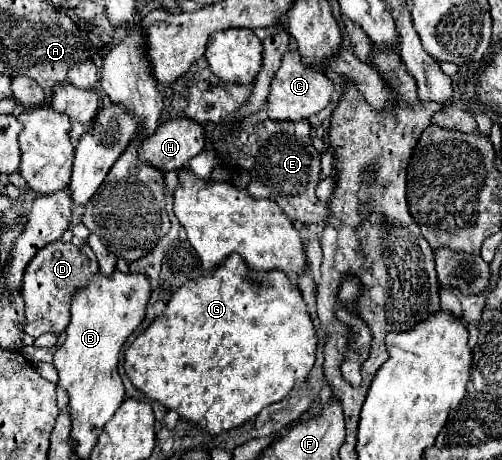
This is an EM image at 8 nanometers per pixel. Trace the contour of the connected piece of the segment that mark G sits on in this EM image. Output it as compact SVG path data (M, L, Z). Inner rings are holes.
M231 254L223 264L219 264L213 274L209 276L201 276L201 278L195 278L195 280L189 280L185 282L173 296L171 300L167 302L167 308L163 314L159 314L151 326L147 330L143 330L133 342L131 346L125 350L125 372L127 376L131 378L133 386L141 392L145 392L149 398L161 402L165 408L169 410L175 410L181 418L185 420L191 420L195 424L199 424L205 432L209 434L219 434L219 432L225 432L225 430L231 430L231 428L237 428L241 424L245 424L247 420L255 418L265 406L273 404L273 402L279 402L283 400L297 382L305 382L311 368L313 368L313 362L315 362L315 350L317 350L317 330L313 326L313 320L307 312L307 304L301 296L301 290L289 280L289 276L281 270L269 270L269 272L259 272L259 270L253 270L245 264L245 260L237 254Z

